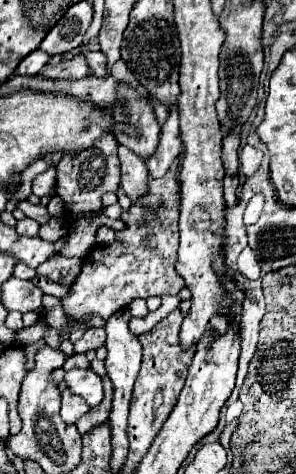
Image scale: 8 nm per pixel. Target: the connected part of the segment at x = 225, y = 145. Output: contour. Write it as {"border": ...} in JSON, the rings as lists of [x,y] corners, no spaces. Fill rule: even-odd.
{"border":[[[230,132],[224,136],[222,142],[222,160],[224,160],[224,168],[228,174],[238,176],[238,146],[240,146],[240,138],[236,132]]]}

